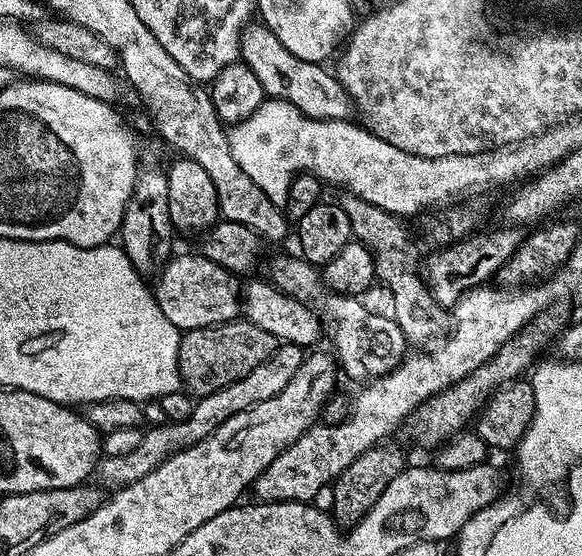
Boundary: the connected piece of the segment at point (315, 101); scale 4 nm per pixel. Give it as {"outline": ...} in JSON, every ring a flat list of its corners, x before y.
{"outline":[[253,20,245,26,240,37,239,61,245,62,254,72,254,76,260,81,265,95,269,98,286,100,306,116,318,120,345,121,353,117,354,107,350,96,342,88,335,73,319,62,302,60,294,56,260,20]]}

